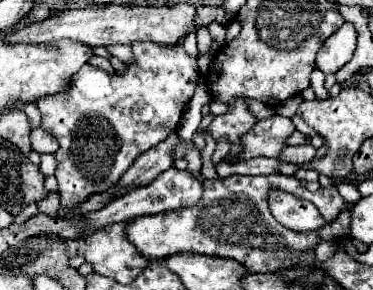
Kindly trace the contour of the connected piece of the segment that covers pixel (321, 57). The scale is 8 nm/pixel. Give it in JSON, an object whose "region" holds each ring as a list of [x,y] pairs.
{"region":[[[343,23],[329,41],[319,49],[317,53],[317,69],[321,69],[325,75],[337,73],[345,63],[351,61],[357,47],[357,31],[351,23]]]}

